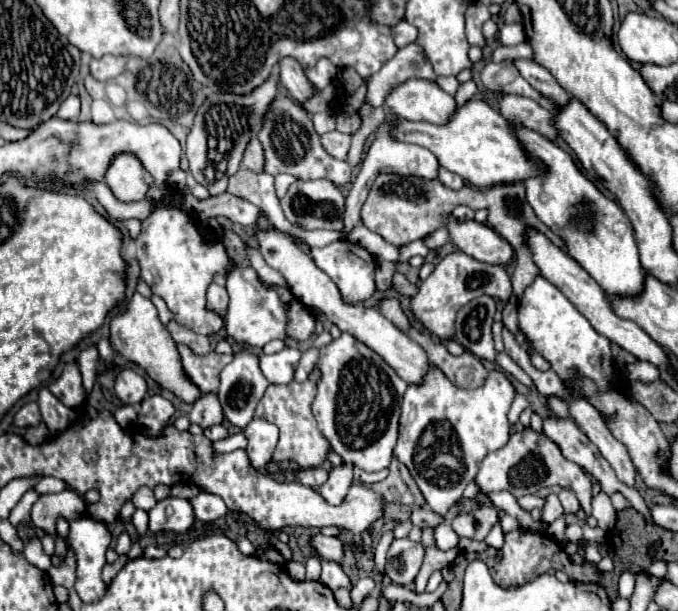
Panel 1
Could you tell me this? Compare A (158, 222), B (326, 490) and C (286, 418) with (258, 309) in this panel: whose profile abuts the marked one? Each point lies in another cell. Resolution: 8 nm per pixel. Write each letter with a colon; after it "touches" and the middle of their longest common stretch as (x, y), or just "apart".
A: touches (226, 254)
B: apart
C: apart

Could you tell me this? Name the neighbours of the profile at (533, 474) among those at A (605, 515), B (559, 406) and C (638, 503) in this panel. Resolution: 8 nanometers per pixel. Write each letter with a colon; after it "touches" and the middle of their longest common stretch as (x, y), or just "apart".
A: touches (591, 505)
B: apart
C: touches (566, 457)

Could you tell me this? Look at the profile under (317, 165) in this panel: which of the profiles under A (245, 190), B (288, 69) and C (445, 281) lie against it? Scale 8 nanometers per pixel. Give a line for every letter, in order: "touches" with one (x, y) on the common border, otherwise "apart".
A: touches (268, 173)
B: touches (292, 97)
C: apart

